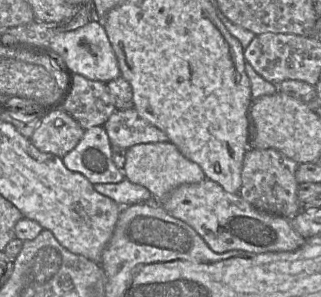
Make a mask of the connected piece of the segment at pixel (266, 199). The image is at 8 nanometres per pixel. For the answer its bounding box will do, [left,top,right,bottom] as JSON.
[238,148,302,219]

